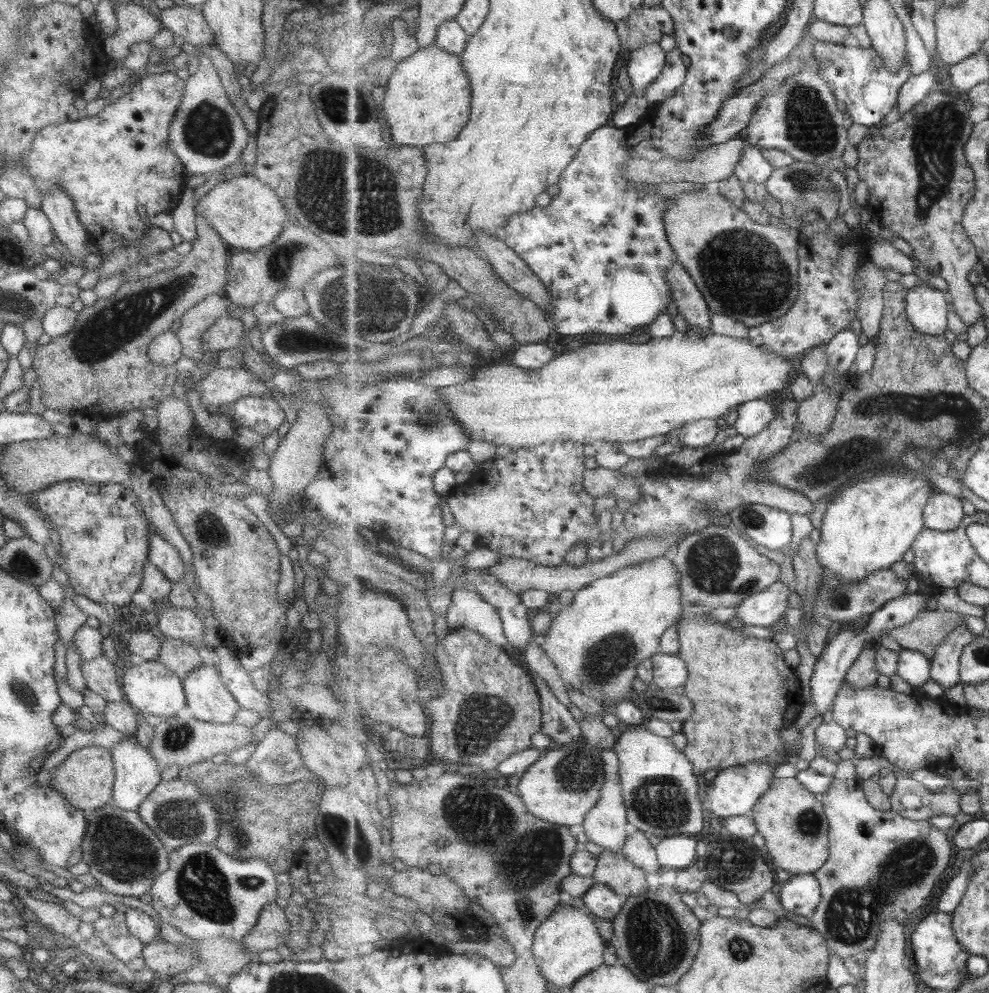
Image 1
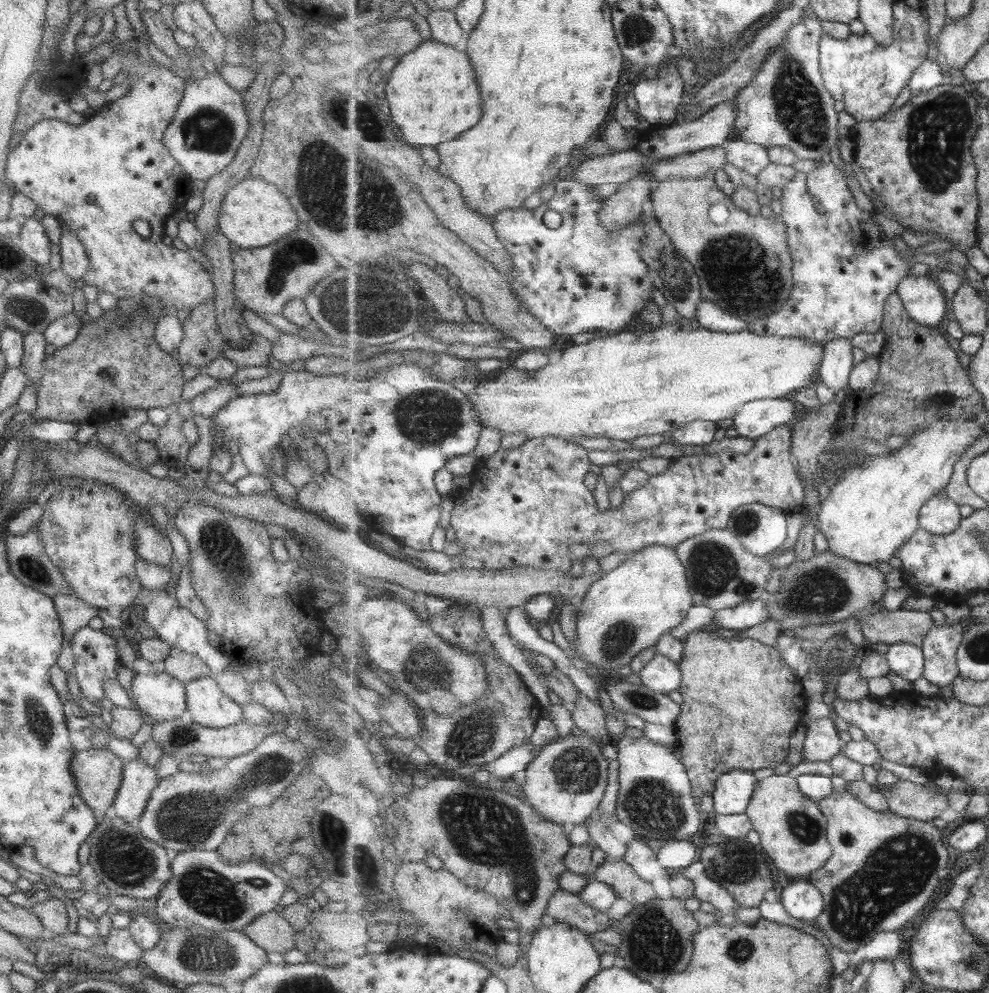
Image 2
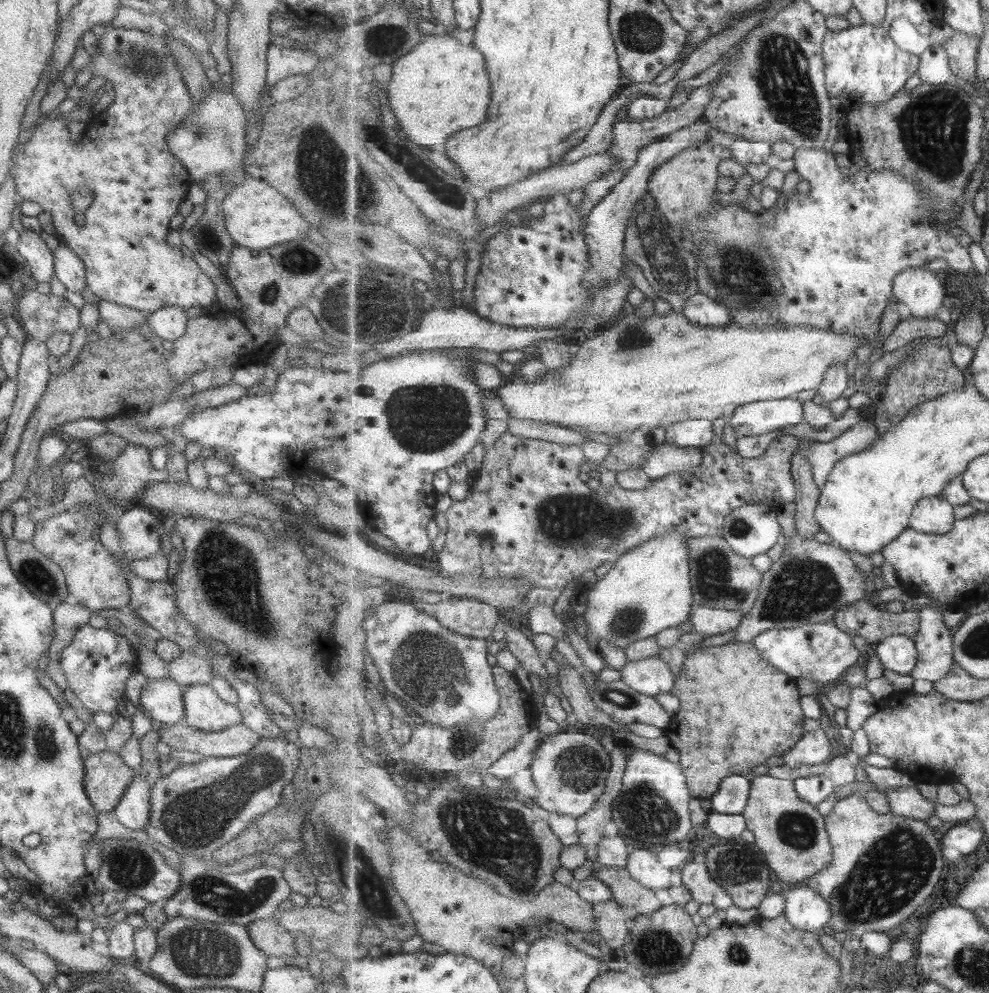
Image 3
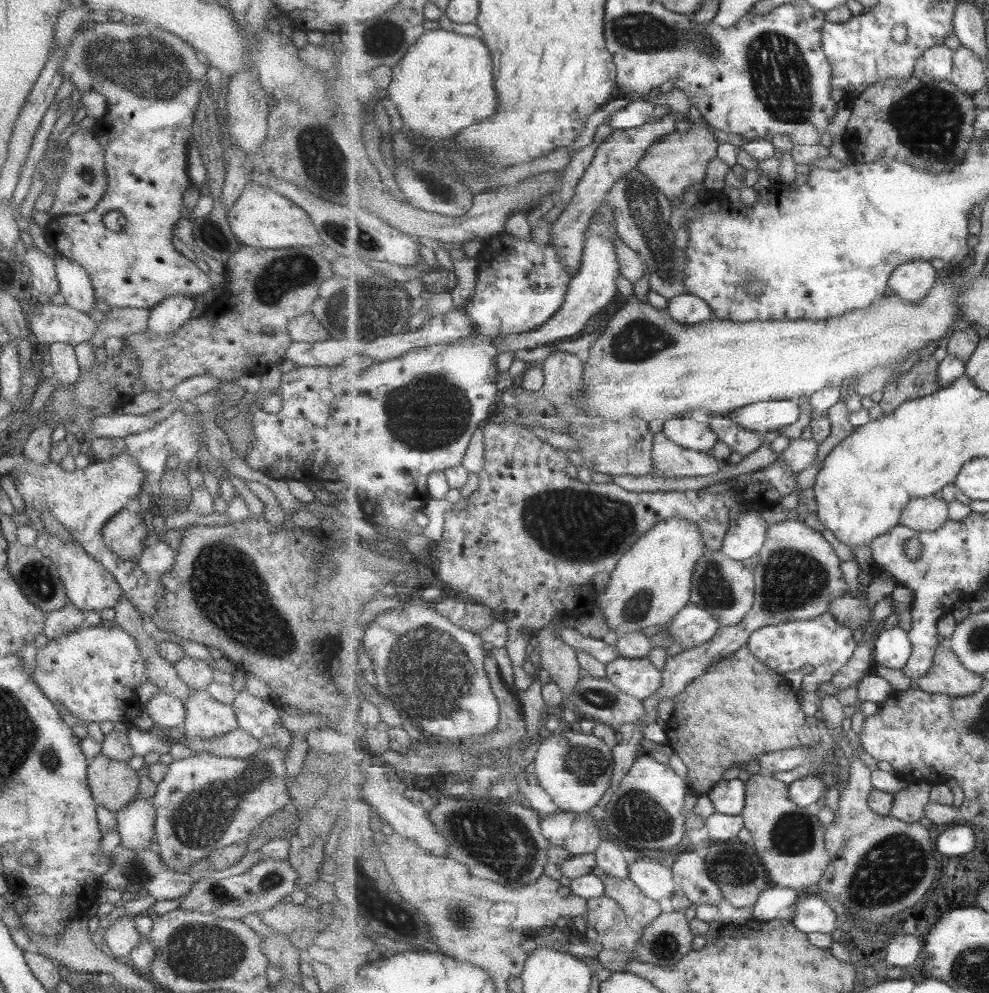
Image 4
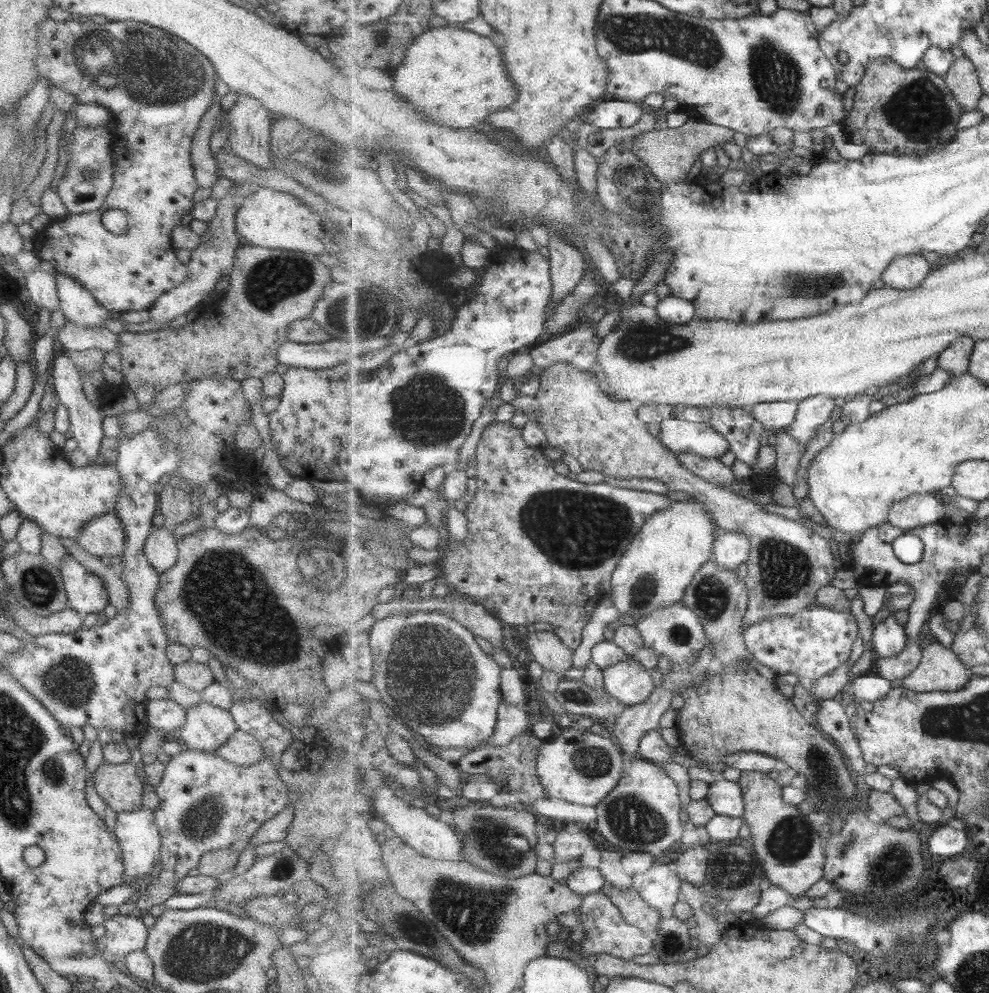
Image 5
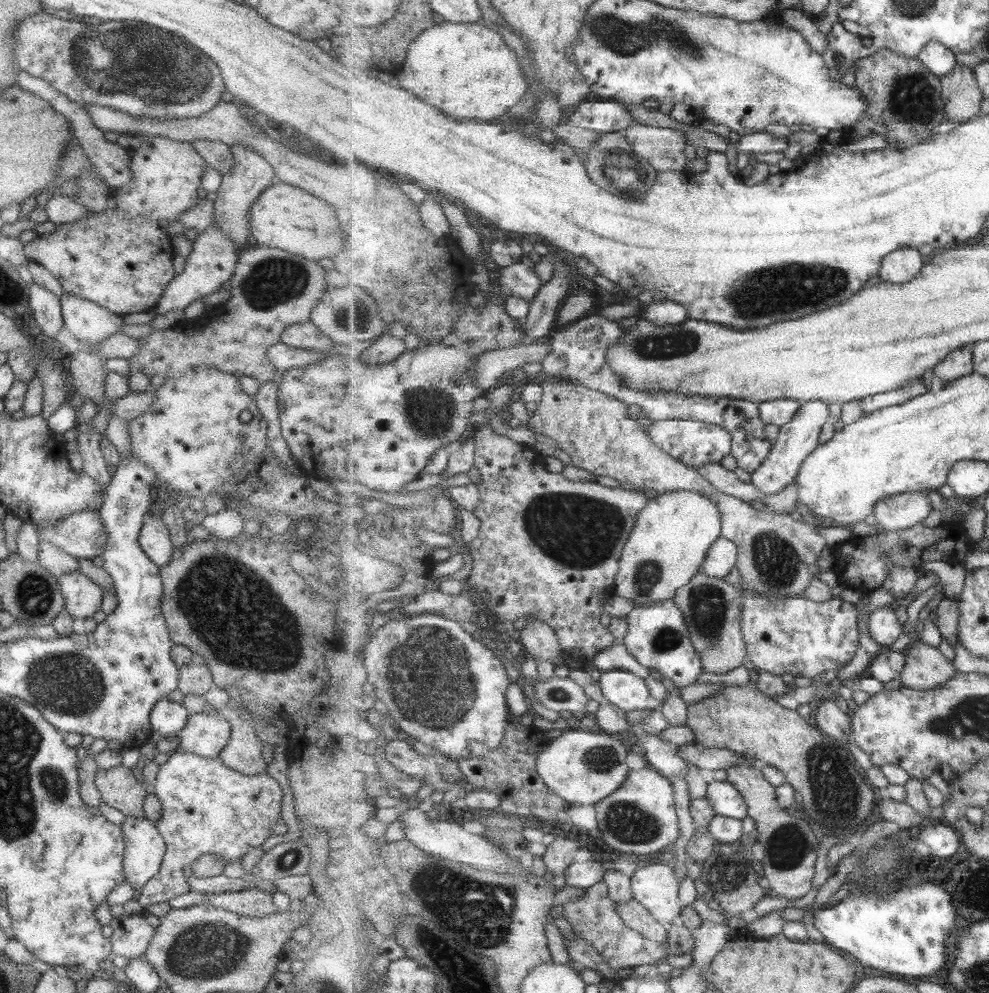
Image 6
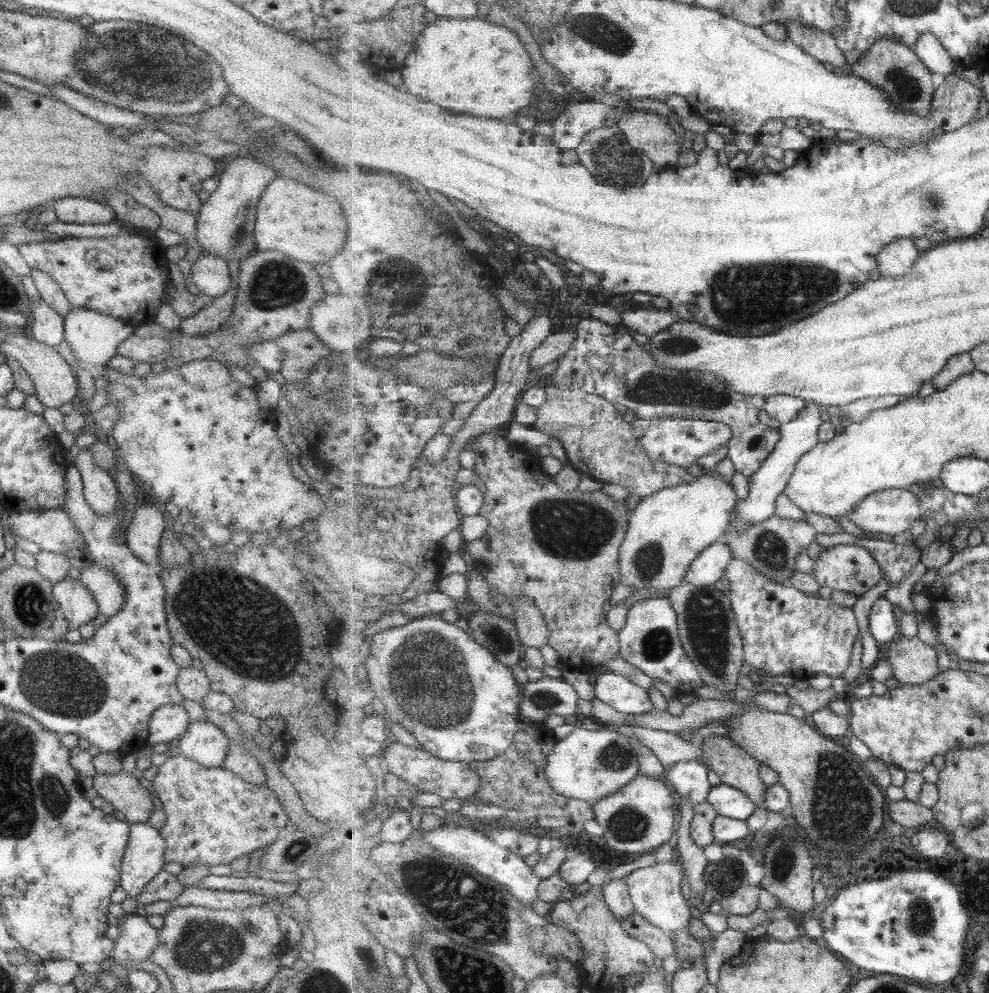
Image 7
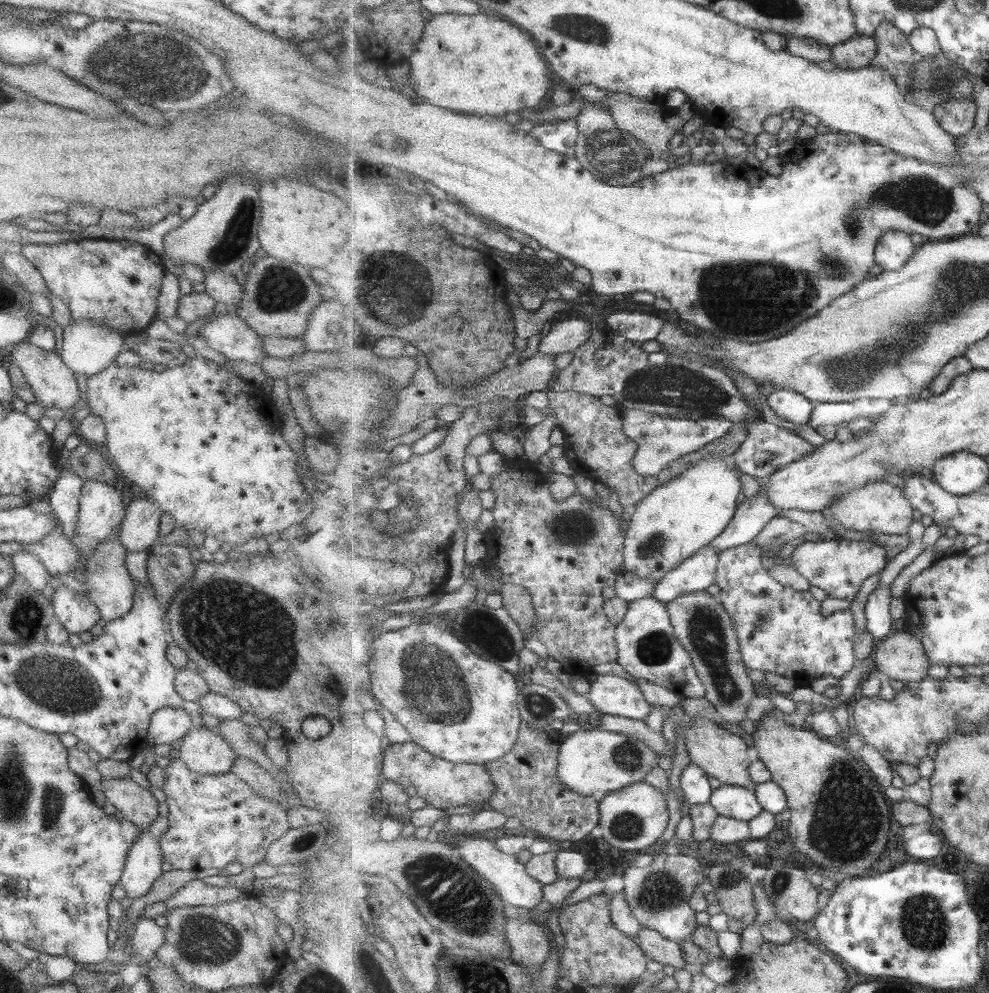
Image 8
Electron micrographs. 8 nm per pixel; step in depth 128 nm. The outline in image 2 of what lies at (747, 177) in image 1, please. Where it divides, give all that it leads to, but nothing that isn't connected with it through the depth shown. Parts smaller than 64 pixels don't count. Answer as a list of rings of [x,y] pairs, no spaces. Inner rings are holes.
[[[736,136],[723,147],[727,149],[728,162],[748,175],[759,176],[772,163],[768,148],[745,142]]]

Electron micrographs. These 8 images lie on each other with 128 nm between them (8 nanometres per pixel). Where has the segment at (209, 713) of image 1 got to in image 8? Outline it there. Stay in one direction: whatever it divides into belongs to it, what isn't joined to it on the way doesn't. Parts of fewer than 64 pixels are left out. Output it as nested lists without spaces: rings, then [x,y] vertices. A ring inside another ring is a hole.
[[[206,727],[193,728],[182,740],[178,758],[199,774],[226,773],[237,757],[225,740]]]

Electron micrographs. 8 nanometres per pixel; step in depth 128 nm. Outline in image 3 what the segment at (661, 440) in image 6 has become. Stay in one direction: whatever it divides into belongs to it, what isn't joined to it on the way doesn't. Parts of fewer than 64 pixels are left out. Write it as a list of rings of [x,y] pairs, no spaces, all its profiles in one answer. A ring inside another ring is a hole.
[[[705,419],[676,422],[666,431],[665,441],[681,448],[704,448],[713,442],[715,428],[713,422]]]

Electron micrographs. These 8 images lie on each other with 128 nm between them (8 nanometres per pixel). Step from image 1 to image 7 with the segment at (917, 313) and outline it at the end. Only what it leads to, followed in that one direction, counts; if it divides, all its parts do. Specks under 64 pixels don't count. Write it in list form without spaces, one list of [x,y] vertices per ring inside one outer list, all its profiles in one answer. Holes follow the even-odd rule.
[[[899,238],[895,243],[887,245],[878,257],[878,272],[883,277],[901,277],[913,270],[921,256],[915,241]]]

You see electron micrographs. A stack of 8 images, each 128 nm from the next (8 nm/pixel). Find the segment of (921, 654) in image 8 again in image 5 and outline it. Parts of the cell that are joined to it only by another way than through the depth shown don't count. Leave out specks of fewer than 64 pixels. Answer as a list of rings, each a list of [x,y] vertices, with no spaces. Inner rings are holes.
[[[936,642],[924,647],[921,665],[902,682],[907,690],[919,693],[961,691],[973,676],[952,649]]]

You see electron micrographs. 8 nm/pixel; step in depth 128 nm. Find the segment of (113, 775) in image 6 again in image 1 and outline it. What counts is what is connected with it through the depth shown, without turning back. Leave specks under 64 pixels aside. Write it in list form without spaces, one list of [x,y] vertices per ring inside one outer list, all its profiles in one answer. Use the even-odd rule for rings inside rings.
[[[85,746],[68,753],[68,756],[55,768],[49,781],[73,809],[89,811],[111,803],[113,767],[109,749],[99,746]]]

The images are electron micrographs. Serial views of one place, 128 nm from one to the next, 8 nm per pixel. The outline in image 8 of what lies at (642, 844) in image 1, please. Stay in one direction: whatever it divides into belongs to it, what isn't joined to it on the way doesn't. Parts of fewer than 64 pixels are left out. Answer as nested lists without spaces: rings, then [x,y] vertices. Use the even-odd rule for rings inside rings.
[[[659,855],[646,867],[629,867],[623,874],[624,891],[635,916],[643,926],[663,933],[675,943],[691,938],[696,931],[696,910],[691,906],[693,893],[705,878],[700,858],[688,855]]]

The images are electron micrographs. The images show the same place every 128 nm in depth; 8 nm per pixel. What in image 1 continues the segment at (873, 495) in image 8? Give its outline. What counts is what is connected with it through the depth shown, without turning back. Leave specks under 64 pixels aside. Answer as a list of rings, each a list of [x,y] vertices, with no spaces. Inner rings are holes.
[[[934,492],[924,512],[926,526],[935,530],[957,530],[966,517],[964,501],[955,495]]]

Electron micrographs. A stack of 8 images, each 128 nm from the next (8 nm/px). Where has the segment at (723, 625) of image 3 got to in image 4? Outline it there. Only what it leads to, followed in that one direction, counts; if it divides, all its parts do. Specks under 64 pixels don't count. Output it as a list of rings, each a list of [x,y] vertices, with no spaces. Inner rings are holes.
[[[690,603],[661,630],[671,635],[675,644],[689,648],[709,642],[722,627],[719,618],[712,612]]]

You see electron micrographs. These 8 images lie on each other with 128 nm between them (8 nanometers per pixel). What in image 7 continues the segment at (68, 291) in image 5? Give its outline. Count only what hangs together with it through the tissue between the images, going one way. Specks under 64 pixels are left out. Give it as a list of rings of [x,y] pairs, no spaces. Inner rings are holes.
[[[79,306],[69,307],[62,324],[64,339],[70,347],[76,364],[85,368],[105,364],[109,358],[116,355],[116,346],[133,332],[133,327],[123,320]]]

